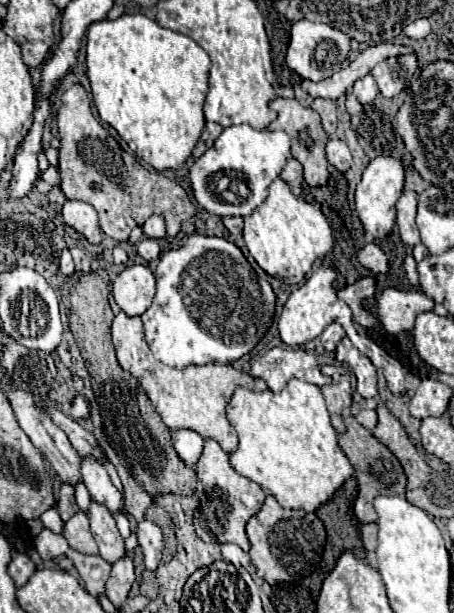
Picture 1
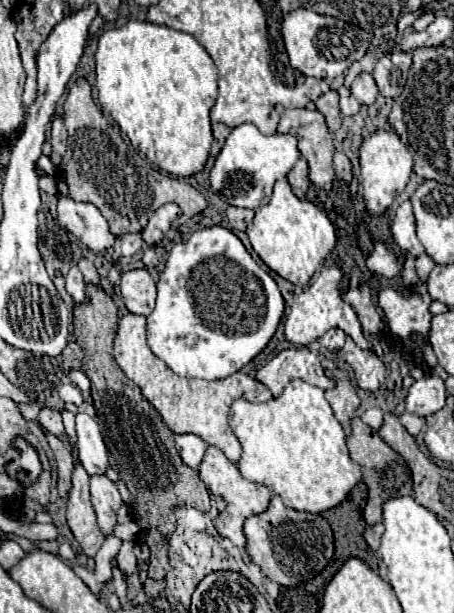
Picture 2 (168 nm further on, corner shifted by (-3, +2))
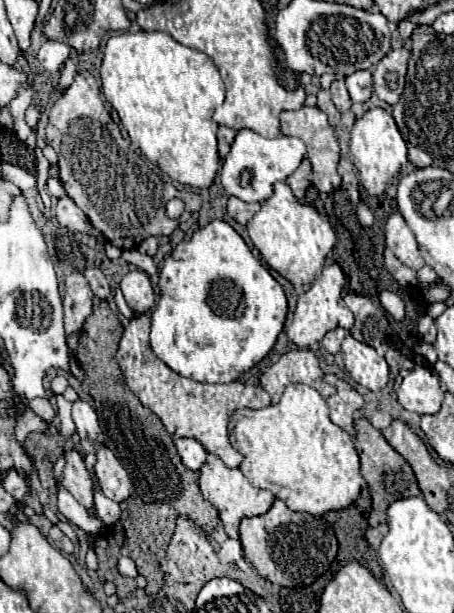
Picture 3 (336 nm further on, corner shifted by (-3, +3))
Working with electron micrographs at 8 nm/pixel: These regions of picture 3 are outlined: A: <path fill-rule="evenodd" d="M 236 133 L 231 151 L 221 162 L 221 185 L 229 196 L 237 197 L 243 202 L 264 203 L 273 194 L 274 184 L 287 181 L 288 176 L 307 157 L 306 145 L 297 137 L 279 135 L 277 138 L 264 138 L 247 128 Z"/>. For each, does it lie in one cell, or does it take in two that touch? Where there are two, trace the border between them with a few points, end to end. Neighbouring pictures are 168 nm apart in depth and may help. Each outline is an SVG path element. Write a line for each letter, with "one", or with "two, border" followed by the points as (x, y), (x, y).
A: one

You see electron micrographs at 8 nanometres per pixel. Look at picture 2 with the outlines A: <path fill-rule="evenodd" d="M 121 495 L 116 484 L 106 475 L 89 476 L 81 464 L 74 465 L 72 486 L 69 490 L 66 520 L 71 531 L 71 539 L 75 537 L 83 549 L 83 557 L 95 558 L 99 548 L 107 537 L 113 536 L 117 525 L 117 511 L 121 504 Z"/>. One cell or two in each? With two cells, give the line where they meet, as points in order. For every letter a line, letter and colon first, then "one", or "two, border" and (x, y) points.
A: two, border (90, 476), (90, 503), (93, 507), (96, 525), (106, 537)

